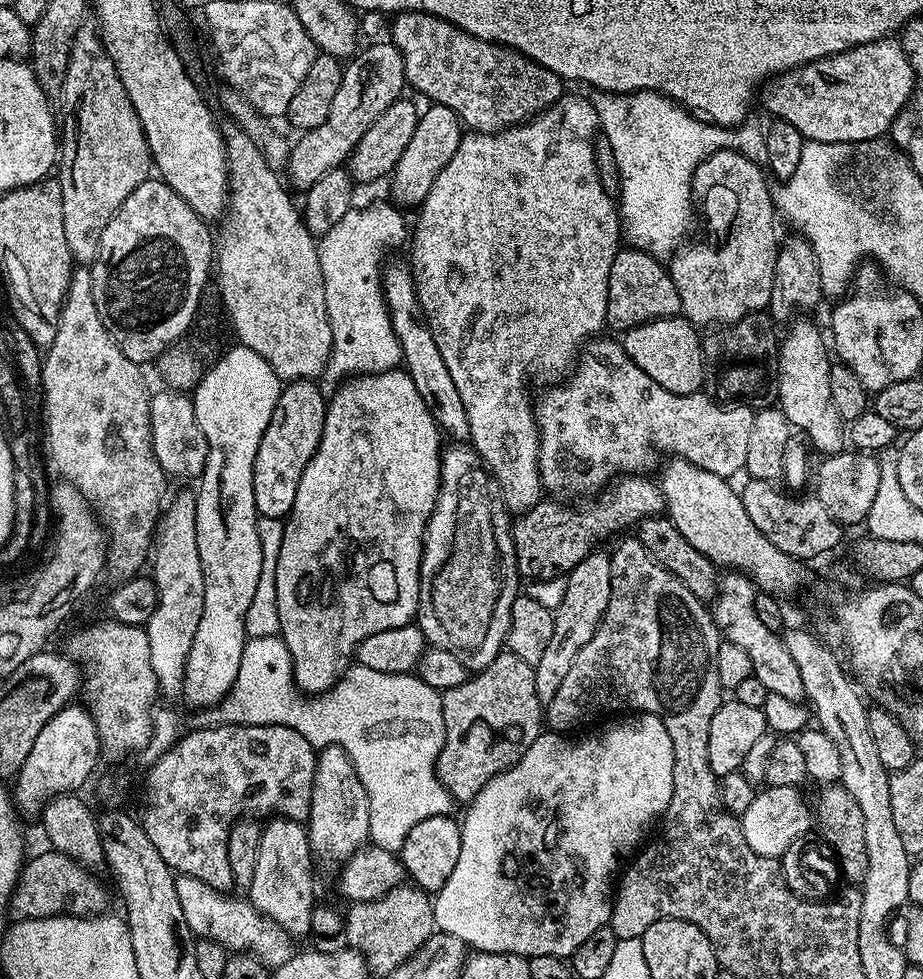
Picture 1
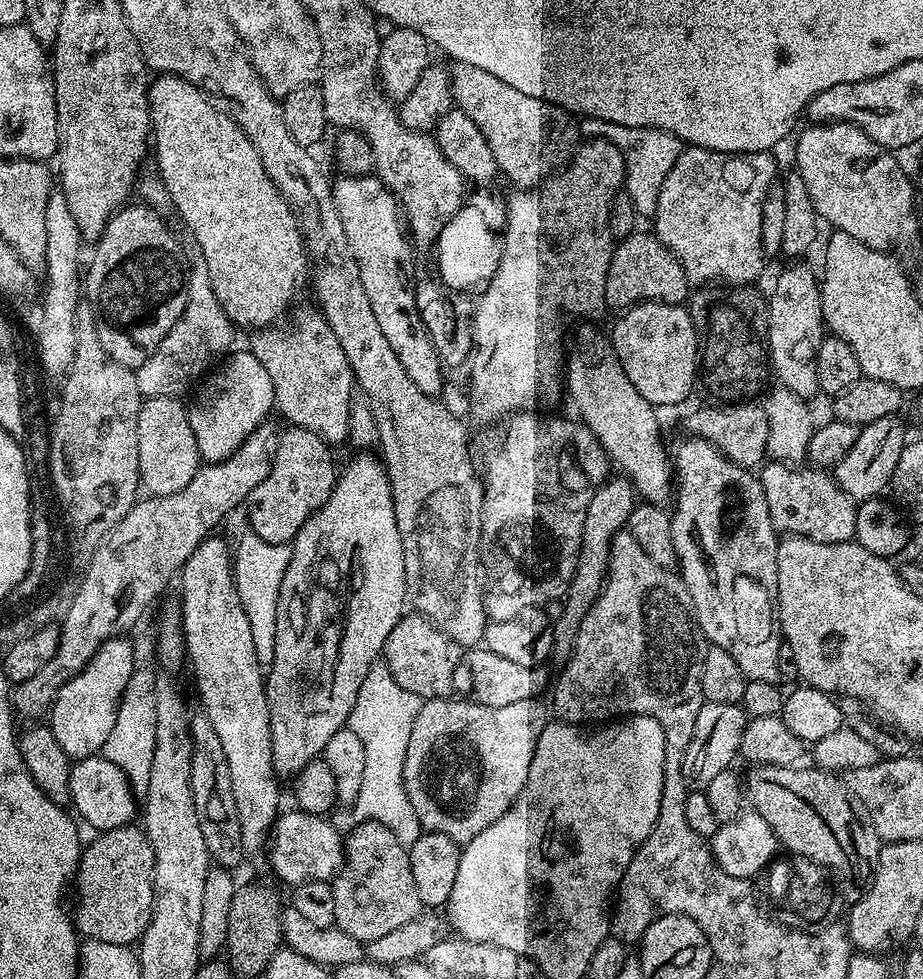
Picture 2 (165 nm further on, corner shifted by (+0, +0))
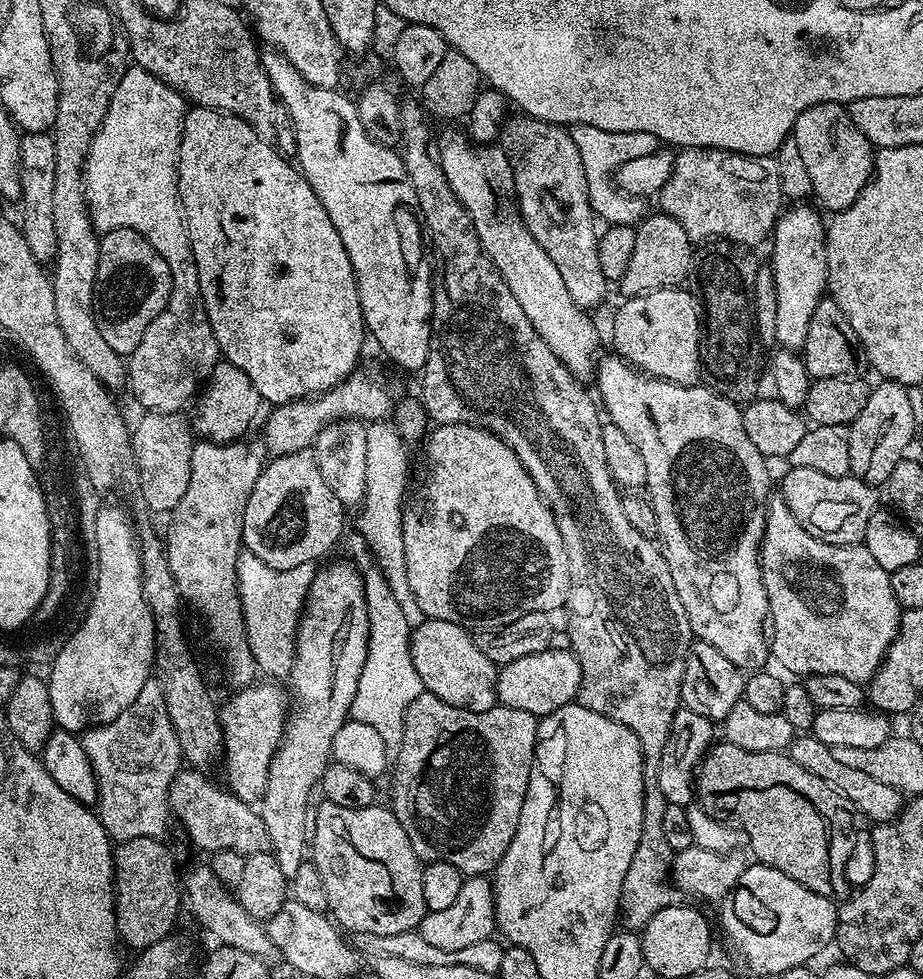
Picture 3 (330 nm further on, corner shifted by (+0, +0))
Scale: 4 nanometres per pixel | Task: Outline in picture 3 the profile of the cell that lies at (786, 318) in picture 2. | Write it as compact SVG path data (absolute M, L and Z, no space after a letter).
M800 202L792 208L783 213L780 219L776 222L776 227L771 229L770 238L772 238L772 259L770 259L770 265L774 274L775 289L778 294L778 314L775 315L775 329L777 330L776 344L782 348L791 348L793 350L803 349L804 343L806 342L806 334L810 331L810 318L814 315L814 310L818 306L820 300L825 299L828 290L828 259L826 258L826 238L824 237L826 231L826 220L825 217L820 217L821 213L817 211L815 207L811 208L811 203Z

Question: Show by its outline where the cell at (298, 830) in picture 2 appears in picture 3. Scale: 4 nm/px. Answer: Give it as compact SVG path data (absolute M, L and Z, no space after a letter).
M191 766L179 771L170 782L168 806L173 817L180 819L192 844L205 854L234 850L244 857L269 851L266 826L255 807L242 803L231 792L204 778L205 773Z

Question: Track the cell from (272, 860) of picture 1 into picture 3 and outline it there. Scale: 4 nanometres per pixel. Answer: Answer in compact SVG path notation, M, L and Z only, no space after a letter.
M193 443L190 454L190 482L182 502L167 517L168 565L180 591L181 601L204 619L208 640L220 651L224 672L232 686L247 686L257 679L258 669L248 645L244 611L238 590L238 554L242 551L242 518L246 502L266 463L259 443Z

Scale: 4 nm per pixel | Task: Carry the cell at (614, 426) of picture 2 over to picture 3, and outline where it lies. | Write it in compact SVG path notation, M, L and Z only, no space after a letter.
M460 134L446 137L440 148L438 144L438 159L446 174L446 182L450 182L450 190L454 190L466 214L470 214L470 222L478 234L480 245L484 247L484 253L500 271L514 298L518 298L518 306L522 306L526 318L530 318L530 326L538 330L542 342L546 342L546 346L550 346L550 350L558 354L558 358L576 375L577 380L591 381L600 332L596 329L595 322L588 317L591 315L580 308L574 298L570 298L570 293L562 282L562 274L558 274L546 250L542 250L542 246L534 242L519 211L511 203L508 205L500 201L503 192L513 191L512 164L504 149L477 144L469 140L467 135Z

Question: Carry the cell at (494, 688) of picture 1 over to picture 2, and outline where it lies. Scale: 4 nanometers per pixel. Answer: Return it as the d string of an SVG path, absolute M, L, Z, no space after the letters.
M471 698L456 699L426 700L421 703L418 714L414 718L414 726L410 726L410 746L406 746L404 789L410 798L410 806L414 806L414 814L418 814L418 822L423 831L446 834L446 838L454 838L456 844L463 846L469 844L474 838L478 838L478 834L482 834L482 830L486 830L486 826L498 822L498 818L502 818L502 814L506 814L506 810L510 810L510 806L518 798L518 794L522 794L522 790L526 786L526 778L530 774L530 762L534 758L534 750L538 746L538 738L550 722L550 712L545 705L545 709L540 705L539 699L513 702L510 706L482 706Z

